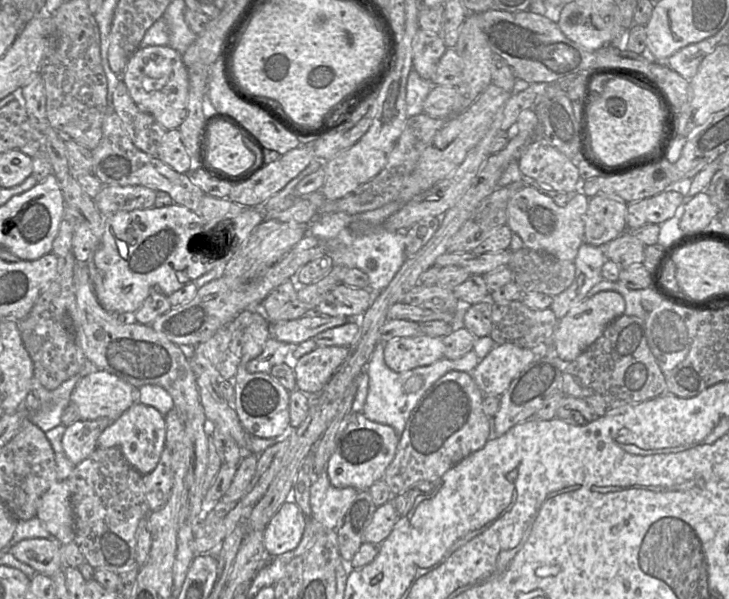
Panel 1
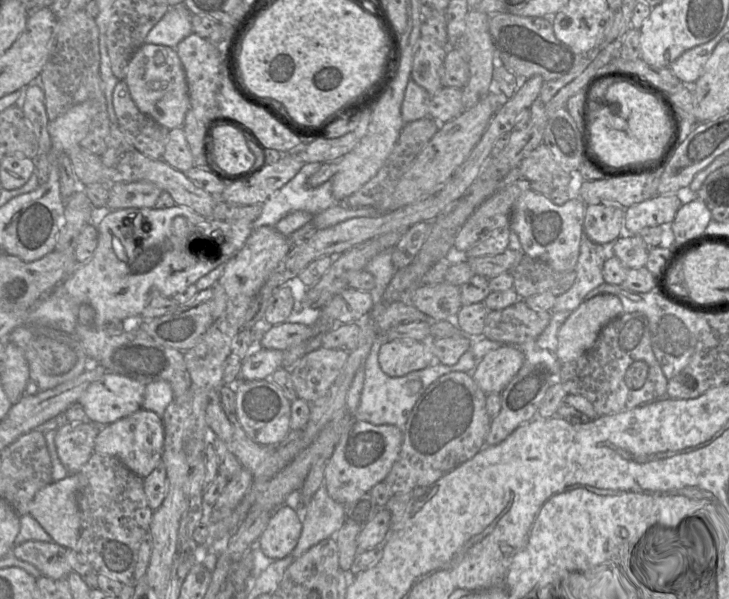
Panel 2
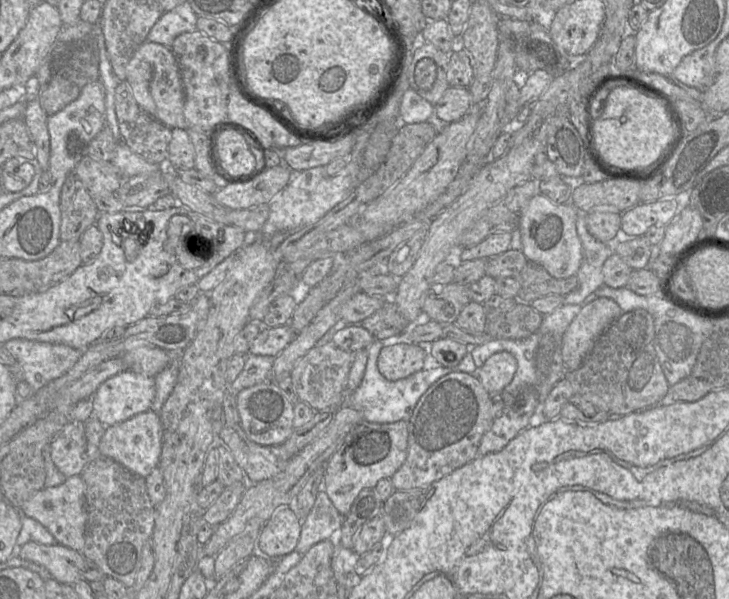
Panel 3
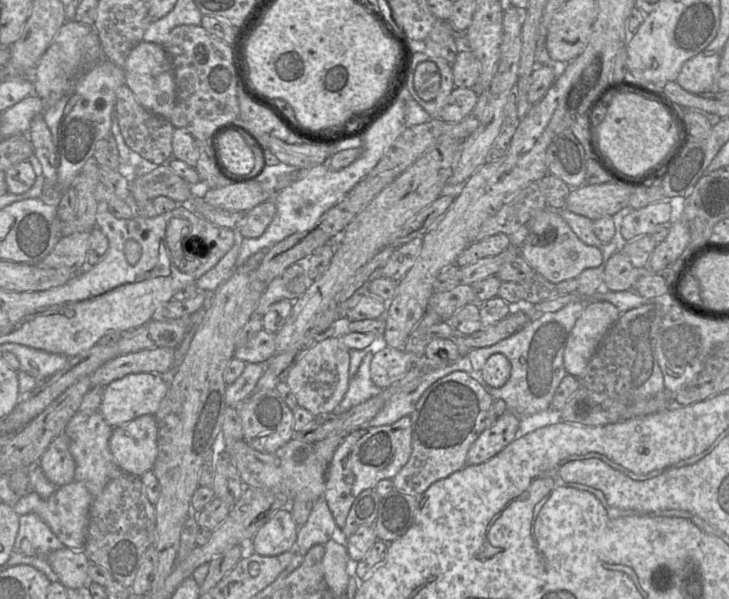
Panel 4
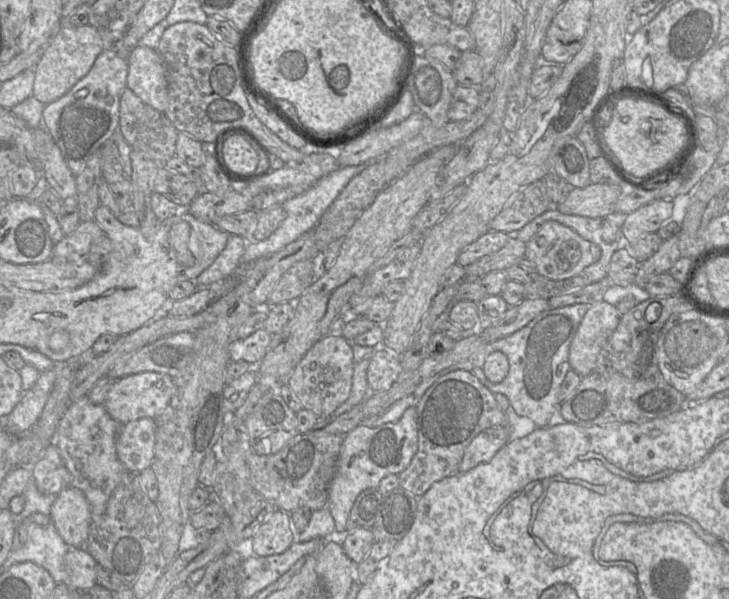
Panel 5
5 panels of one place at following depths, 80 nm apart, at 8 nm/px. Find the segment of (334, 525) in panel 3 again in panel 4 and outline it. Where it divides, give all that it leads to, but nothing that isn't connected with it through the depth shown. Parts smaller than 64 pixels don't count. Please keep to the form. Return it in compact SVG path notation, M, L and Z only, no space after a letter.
M323 496L315 501L307 522L299 527L295 551L306 553L314 545L325 545L336 528L337 524Z

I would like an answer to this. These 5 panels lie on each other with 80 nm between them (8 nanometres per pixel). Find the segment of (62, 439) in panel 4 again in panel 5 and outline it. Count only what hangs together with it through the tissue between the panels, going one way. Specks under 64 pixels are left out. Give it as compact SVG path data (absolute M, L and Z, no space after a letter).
M55 444L49 445L43 458L31 466L31 477L42 494L58 495L71 483L71 475Z

